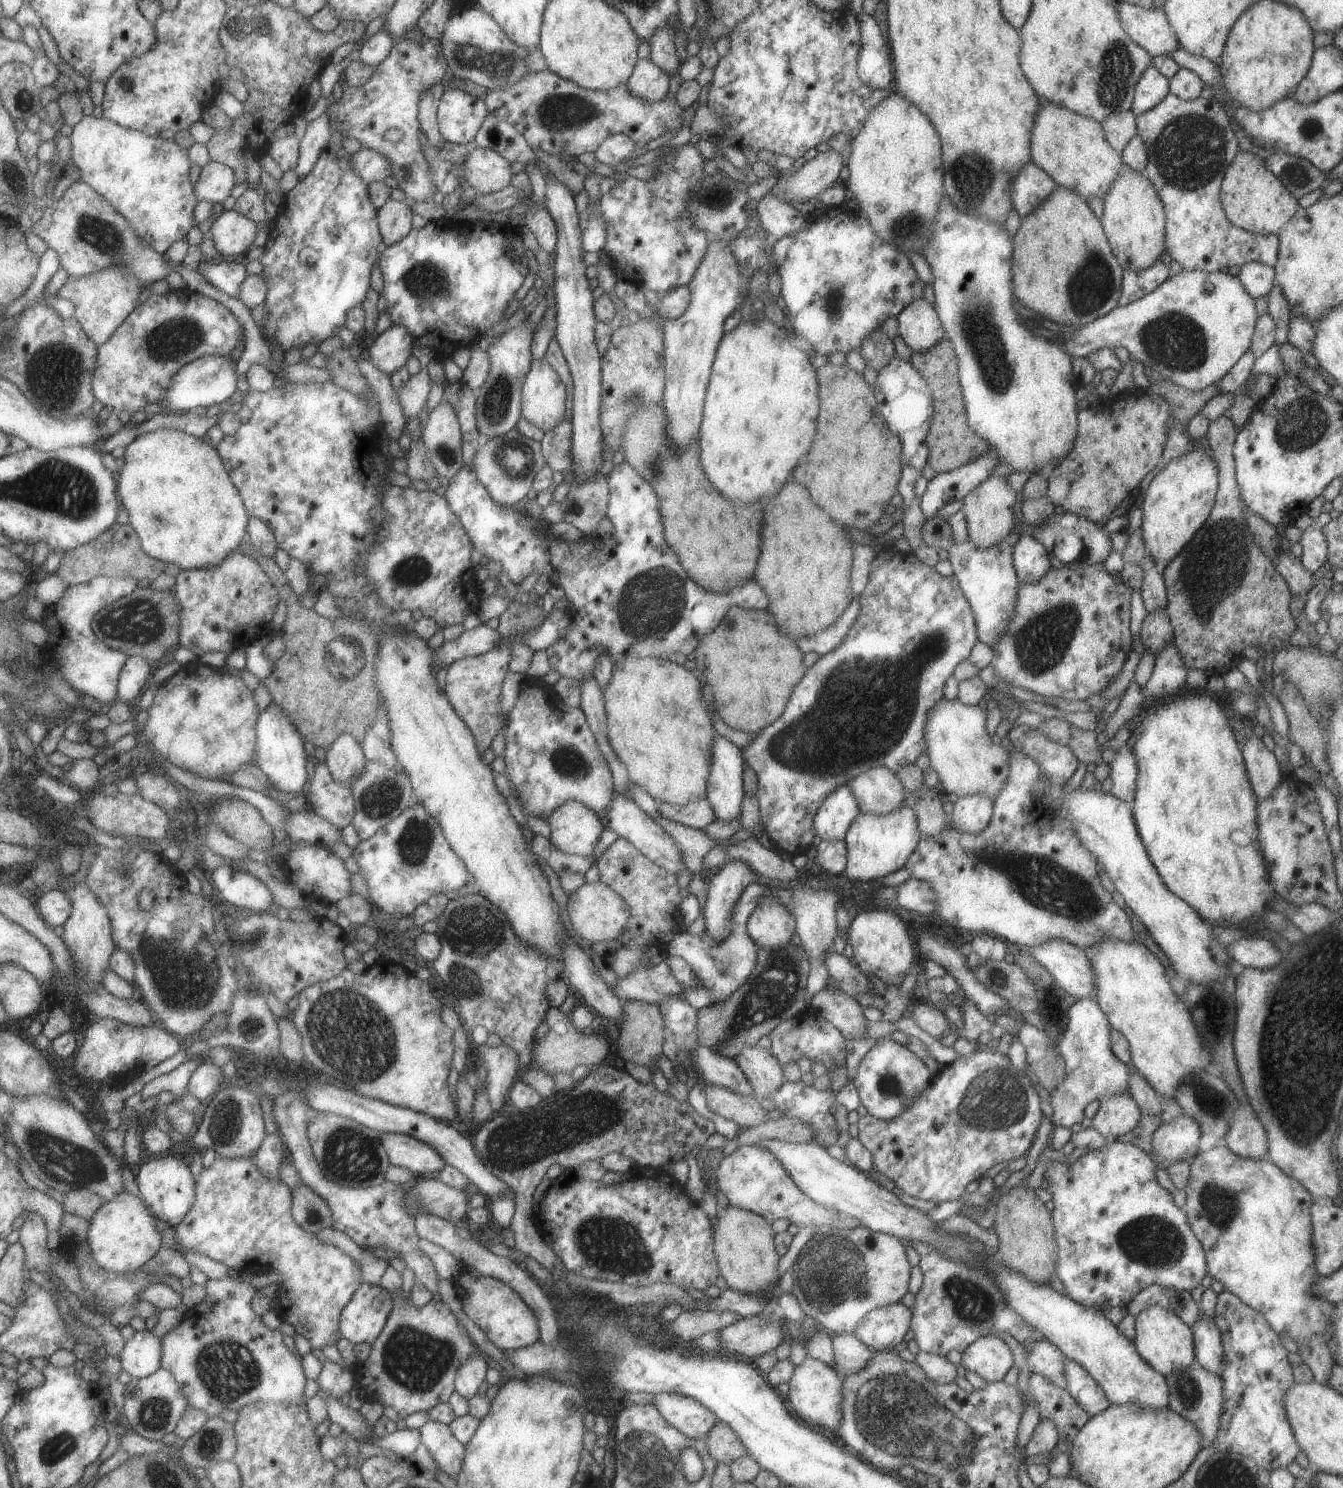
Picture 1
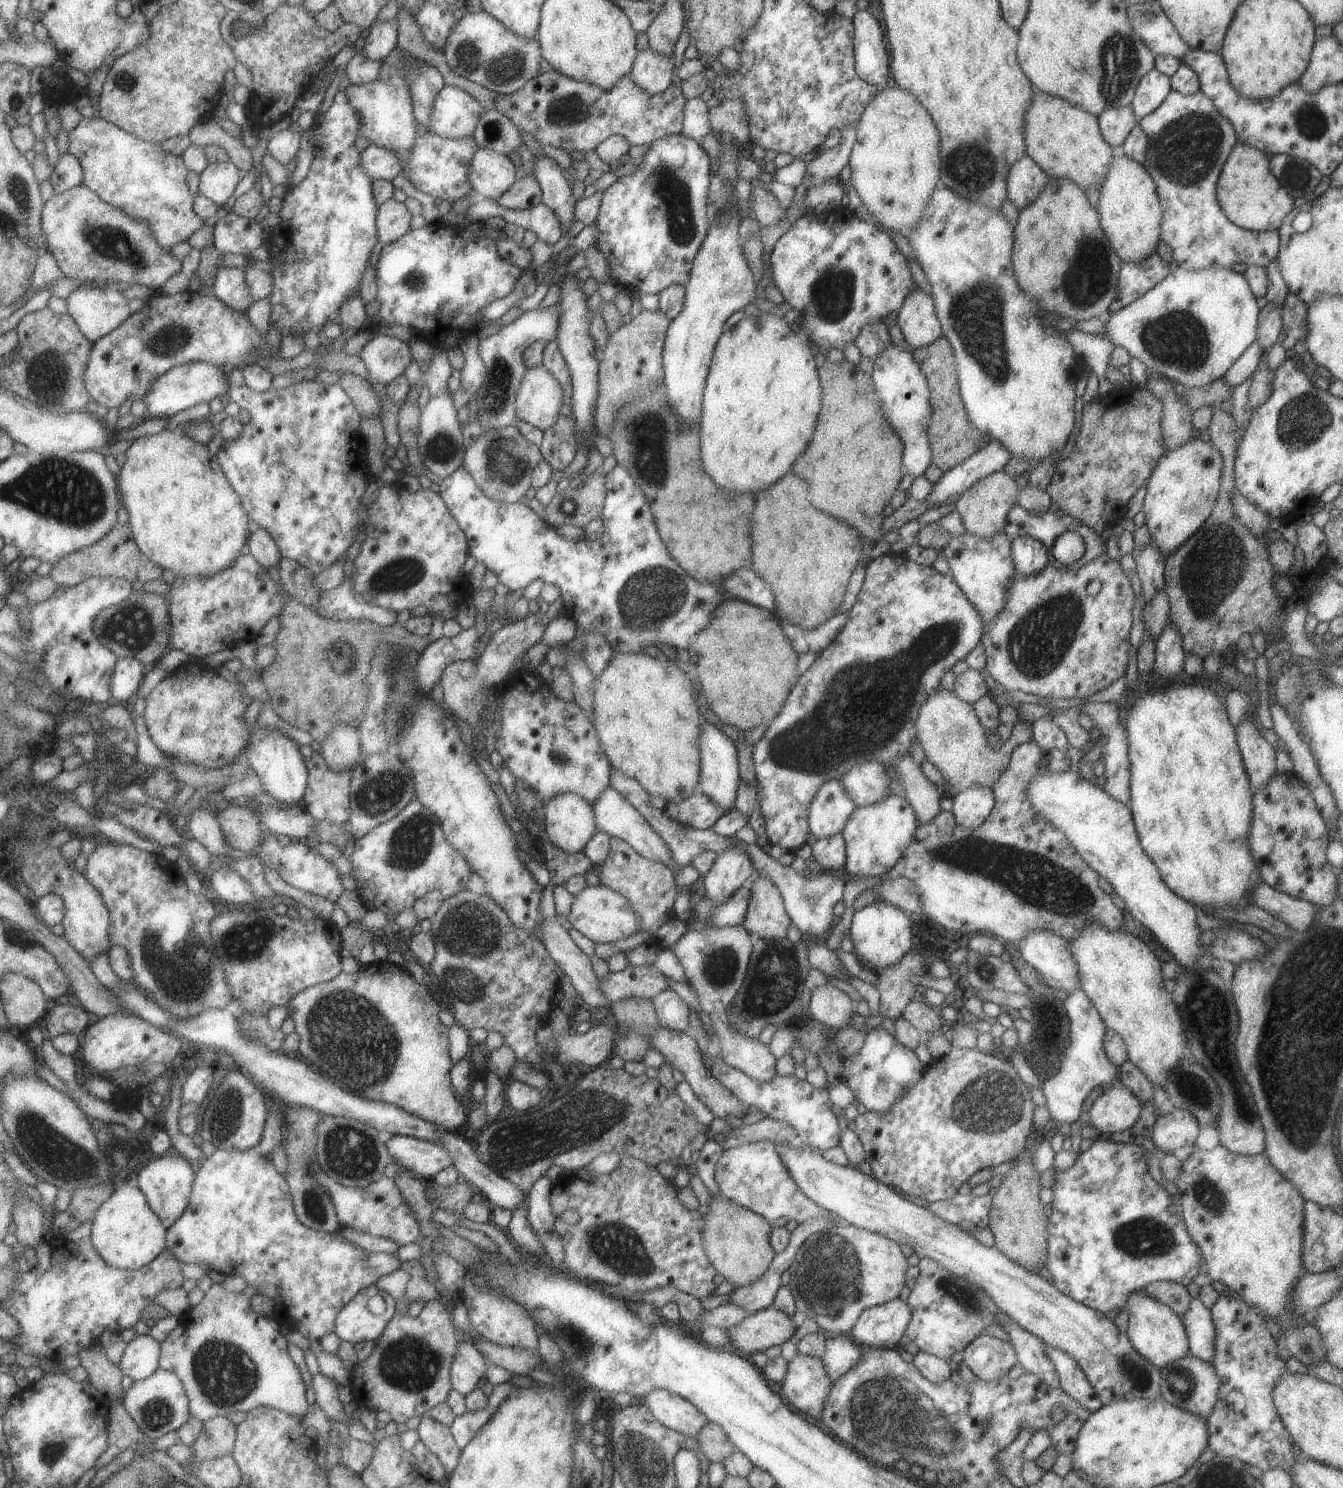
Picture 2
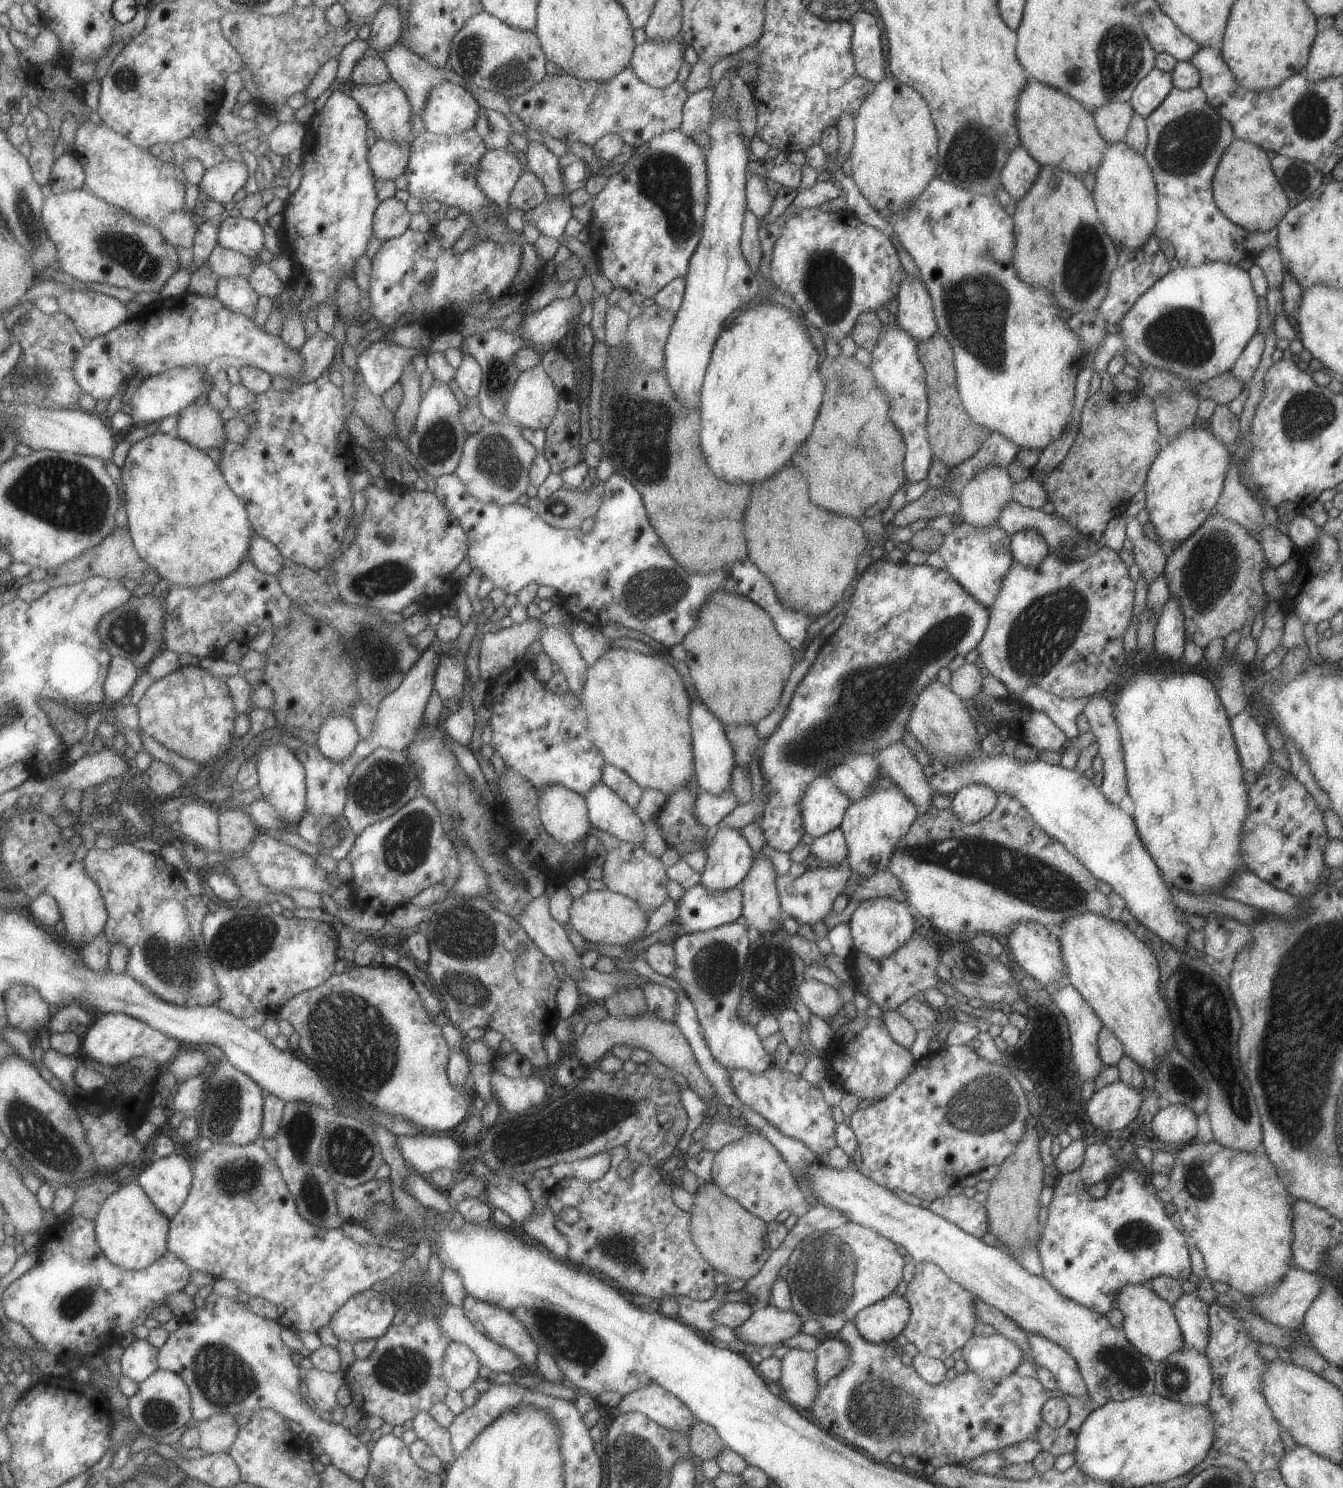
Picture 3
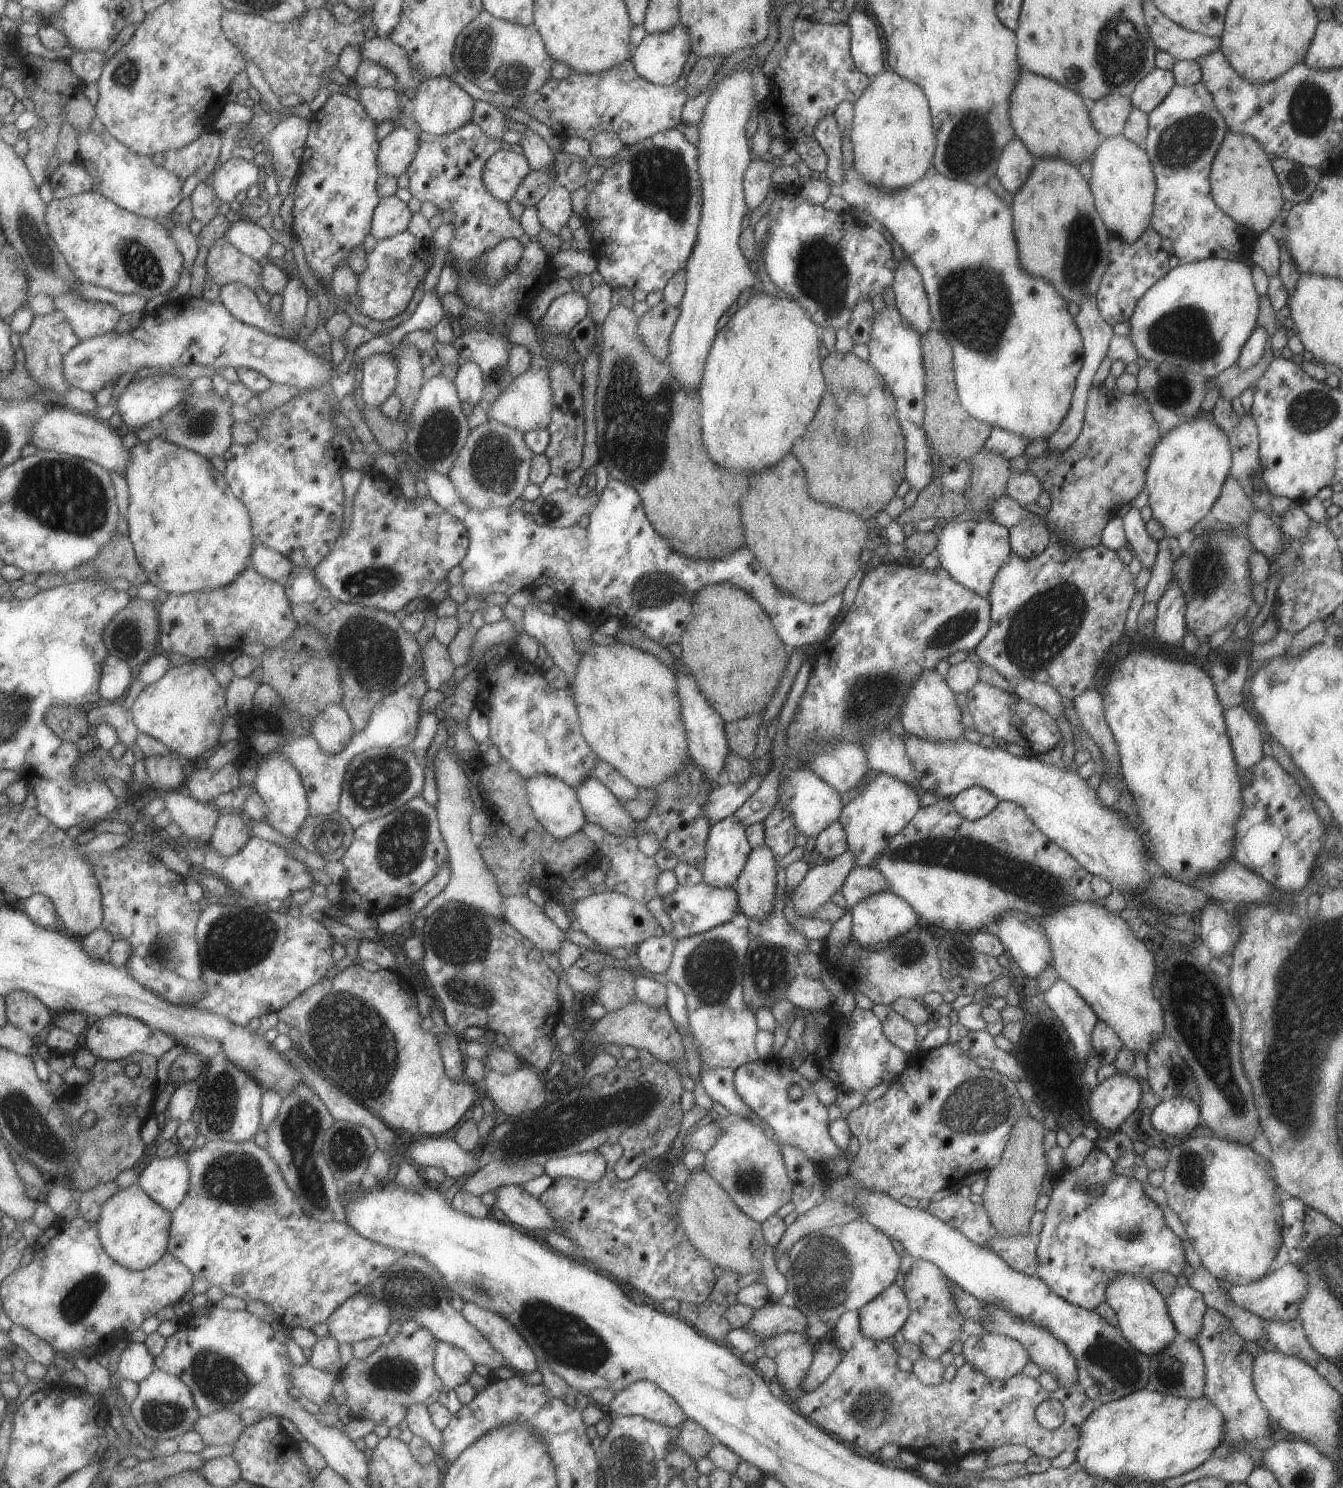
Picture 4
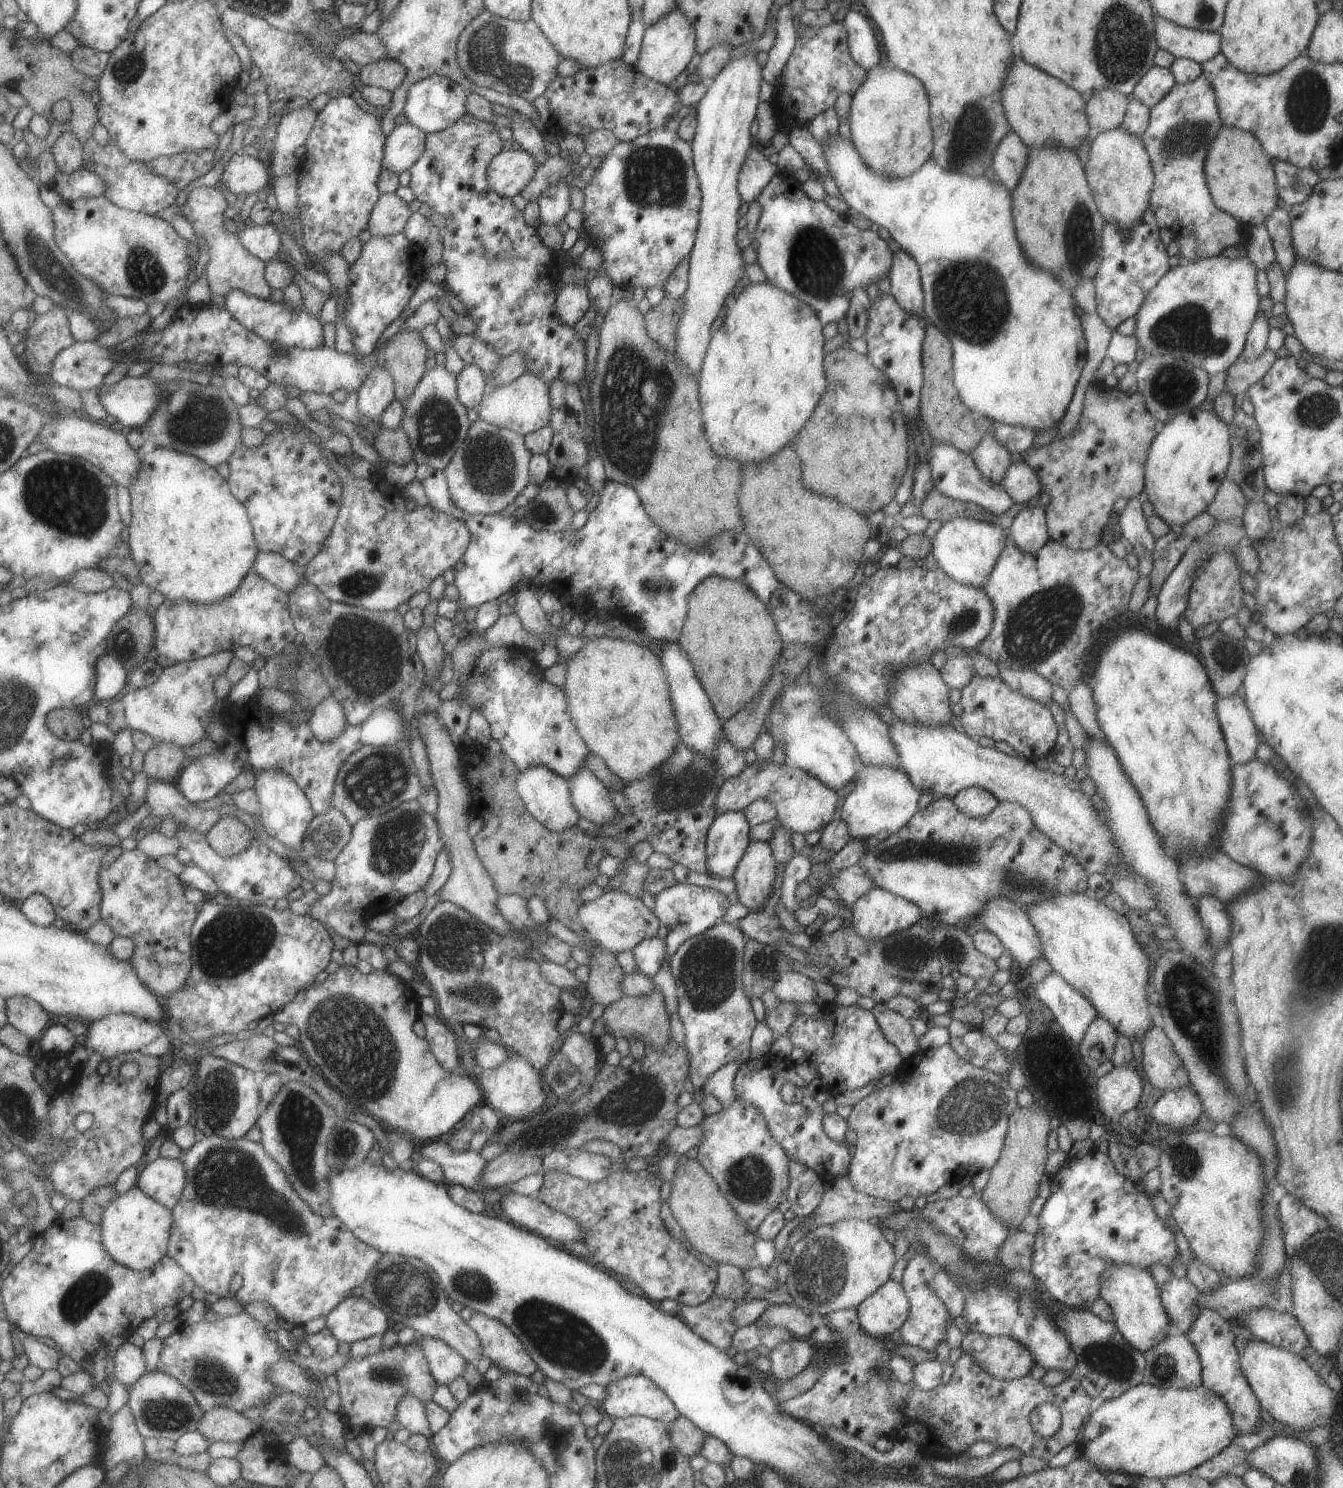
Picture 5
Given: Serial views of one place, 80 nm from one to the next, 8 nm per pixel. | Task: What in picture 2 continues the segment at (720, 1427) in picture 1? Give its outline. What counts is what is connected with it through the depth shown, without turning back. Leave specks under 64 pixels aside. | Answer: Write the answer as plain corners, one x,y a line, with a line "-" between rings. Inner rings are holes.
708,1423
695,1434
695,1440
699,1444
699,1450
703,1452
703,1456
710,1462
723,1461
731,1452
734,1452
731,1442
727,1440
727,1436
723,1434
723,1430
719,1426

